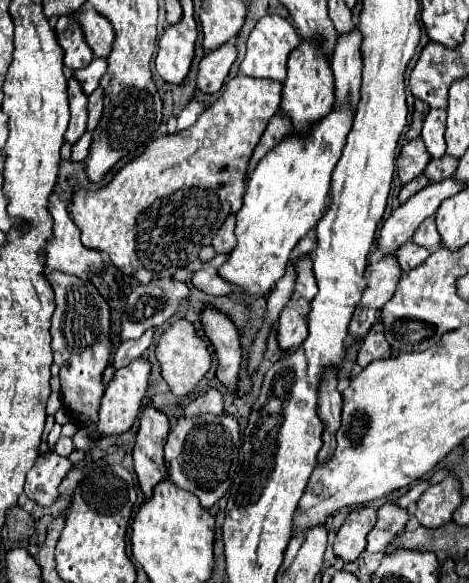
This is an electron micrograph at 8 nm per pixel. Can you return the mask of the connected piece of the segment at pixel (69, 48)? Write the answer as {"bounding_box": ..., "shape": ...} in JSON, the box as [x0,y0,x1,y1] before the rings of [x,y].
{"bounding_box":[56,16,94,70],"shape":[[[60,16],[56,24],[56,36],[58,44],[64,48],[64,64],[72,70],[84,68],[94,58],[92,50],[88,50],[88,44],[84,42],[84,32],[80,30],[80,22],[76,22],[74,16]]]}

